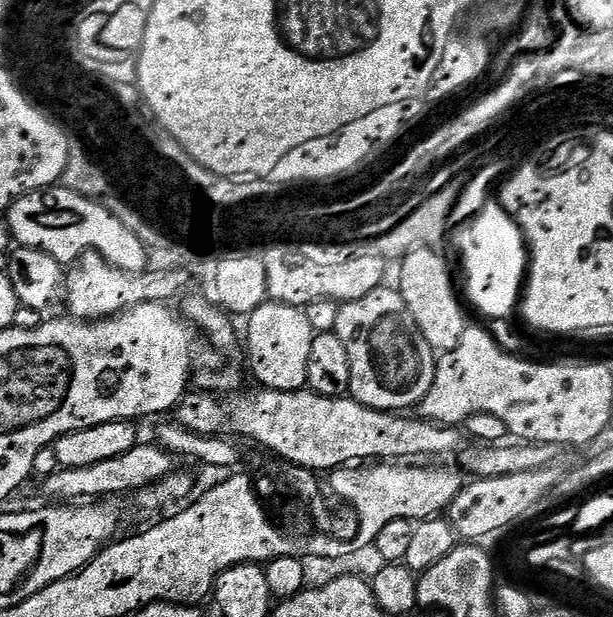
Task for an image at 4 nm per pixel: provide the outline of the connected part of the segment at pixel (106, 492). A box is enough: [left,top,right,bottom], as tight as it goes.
[43,443,174,502]

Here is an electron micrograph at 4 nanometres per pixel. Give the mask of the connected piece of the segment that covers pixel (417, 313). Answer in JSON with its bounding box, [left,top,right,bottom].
[398,248,466,354]

